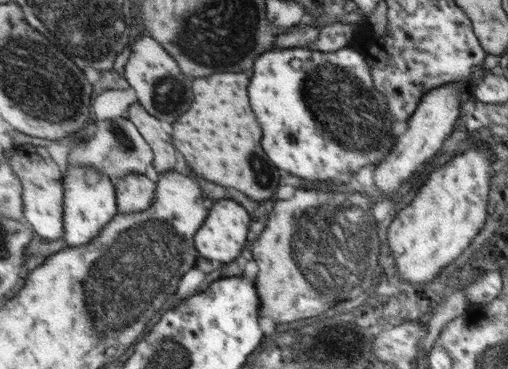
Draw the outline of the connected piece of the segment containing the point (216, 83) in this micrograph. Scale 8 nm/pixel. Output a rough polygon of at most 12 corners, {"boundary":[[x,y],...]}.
{"boundary":[[248,77],[194,79],[172,145],[196,175],[268,199]]}

